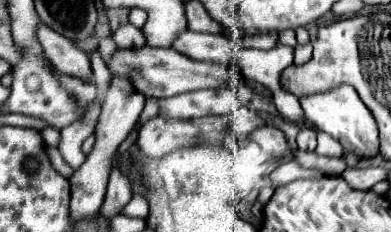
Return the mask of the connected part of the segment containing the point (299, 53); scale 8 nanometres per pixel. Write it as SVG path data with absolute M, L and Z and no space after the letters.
M304 43L304 45L296 45L294 51L294 63L306 63L312 57L312 43Z

